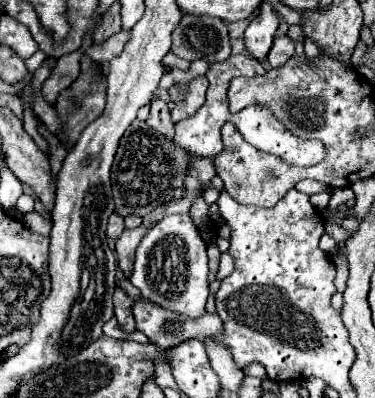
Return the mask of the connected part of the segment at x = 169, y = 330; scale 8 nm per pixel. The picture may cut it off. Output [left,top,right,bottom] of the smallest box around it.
[132,301,222,349]

